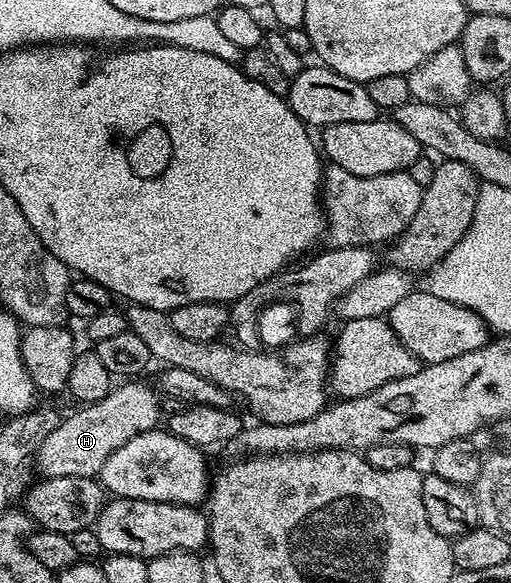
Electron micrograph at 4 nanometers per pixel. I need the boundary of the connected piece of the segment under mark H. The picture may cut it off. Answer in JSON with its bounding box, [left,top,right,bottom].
[34,378,160,477]

